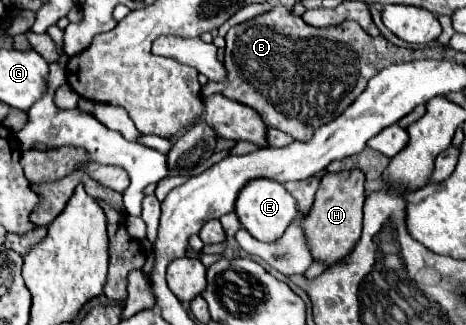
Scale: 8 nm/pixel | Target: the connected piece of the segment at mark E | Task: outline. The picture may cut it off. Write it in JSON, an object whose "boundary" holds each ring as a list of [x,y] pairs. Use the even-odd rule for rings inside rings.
{"boundary":[[[257,178],[257,180],[249,180],[245,184],[245,188],[239,192],[237,202],[235,202],[235,212],[237,212],[243,228],[249,230],[251,236],[255,236],[257,240],[271,242],[271,240],[283,236],[285,228],[291,224],[293,216],[297,214],[297,204],[293,200],[293,196],[285,190],[283,184],[273,182],[269,178]]]}

